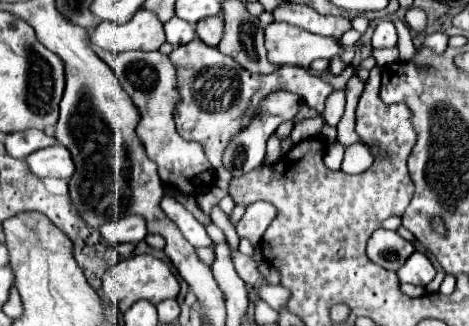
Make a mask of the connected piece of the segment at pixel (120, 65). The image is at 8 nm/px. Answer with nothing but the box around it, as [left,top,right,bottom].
[85,28,211,184]

